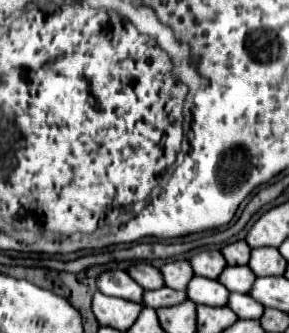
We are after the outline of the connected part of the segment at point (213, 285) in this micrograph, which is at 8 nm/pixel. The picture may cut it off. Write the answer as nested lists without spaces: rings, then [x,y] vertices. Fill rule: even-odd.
[[[193,277],[187,295],[197,305],[209,305],[209,307],[225,307],[229,301],[229,291],[215,279],[207,277]]]

